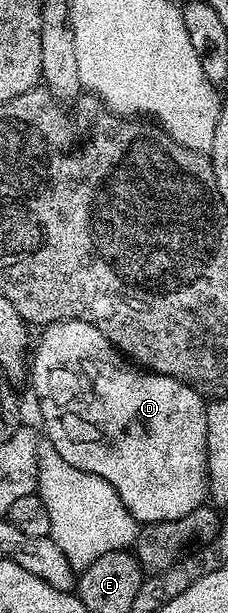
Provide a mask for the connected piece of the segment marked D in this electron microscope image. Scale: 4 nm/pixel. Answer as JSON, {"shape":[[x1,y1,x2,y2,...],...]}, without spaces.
{"shape":[[62,319,56,323,46,324,42,331,43,336,40,337,39,344,36,347,34,344,33,347,33,358,29,363,29,383,35,386,35,395,39,398,39,415,43,418,44,429,47,430,44,431,45,438,55,446,57,453,61,453,61,457,65,457,65,461,69,461,69,465,109,481,109,485,113,485,113,489,117,489,117,497,121,497,125,509,129,509,131,516,139,520,140,524,173,521,177,517,185,517,185,513,193,513,193,509,204,506,209,495,207,482,208,404,205,402,204,396,198,395,192,387,173,377,148,373,146,370,140,369,134,362,124,358,120,351,104,337,101,329,97,329,85,321]]}

